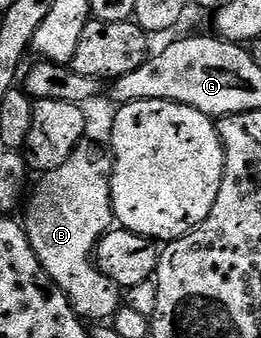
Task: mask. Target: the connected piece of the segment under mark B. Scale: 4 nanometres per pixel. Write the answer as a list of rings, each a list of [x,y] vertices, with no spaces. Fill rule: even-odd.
[[[91,138],[85,139],[73,150],[70,158],[62,162],[53,172],[43,173],[39,177],[40,185],[31,189],[23,209],[22,227],[30,246],[43,266],[44,272],[66,294],[70,306],[76,315],[85,322],[108,322],[122,307],[122,289],[120,285],[100,273],[96,266],[94,253],[96,244],[114,227],[112,214],[112,153],[107,147],[95,144]]]

